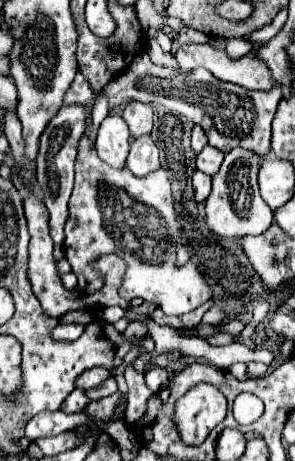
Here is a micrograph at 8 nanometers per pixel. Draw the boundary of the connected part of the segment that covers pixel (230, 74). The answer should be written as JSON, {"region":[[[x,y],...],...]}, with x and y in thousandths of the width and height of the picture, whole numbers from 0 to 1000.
{"region":[[[664,93],[610,98],[597,111],[597,132],[617,154],[692,145],[732,171],[800,180],[834,193],[902,197],[922,184],[915,150],[875,124],[827,119],[820,128],[786,132],[766,111],[725,106],[705,93],[698,98],[664,98]]]}

